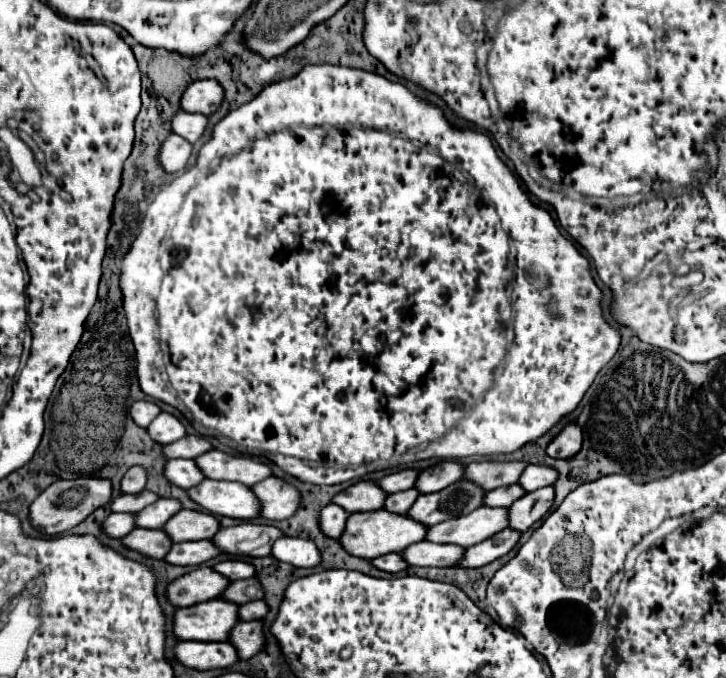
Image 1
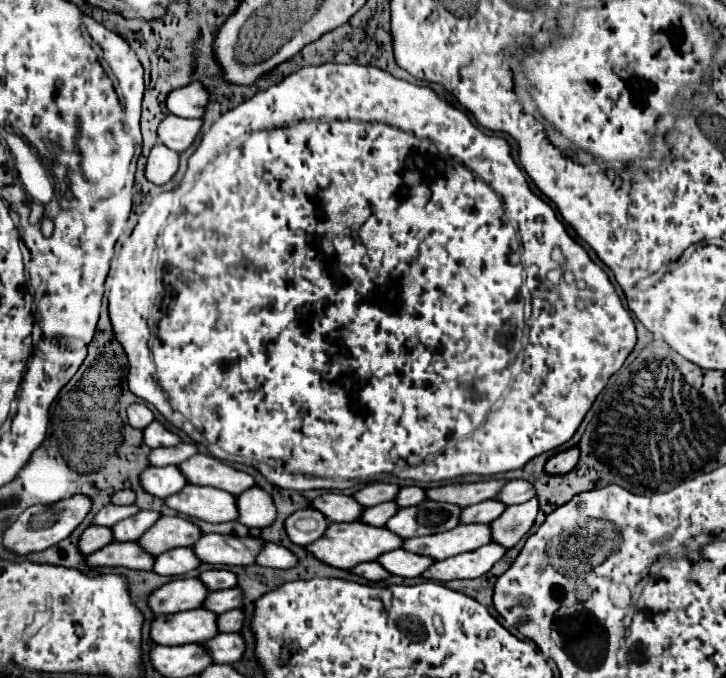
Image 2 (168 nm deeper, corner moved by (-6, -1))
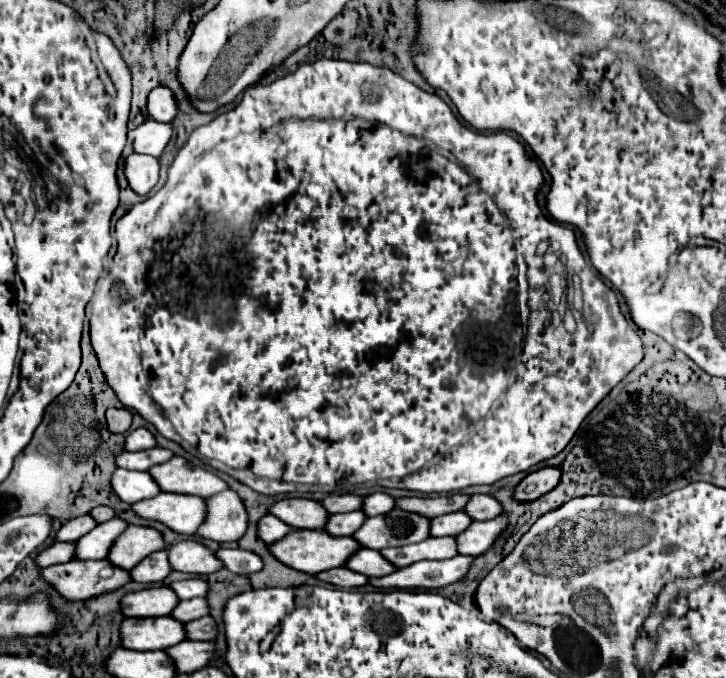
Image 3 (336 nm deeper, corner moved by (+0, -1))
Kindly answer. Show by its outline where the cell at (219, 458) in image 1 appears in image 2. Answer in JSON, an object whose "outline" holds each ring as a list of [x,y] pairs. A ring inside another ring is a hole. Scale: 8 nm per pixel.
{"outline":[[[199,452],[197,456],[185,460],[185,464],[179,464],[179,468],[187,476],[189,484],[215,486],[237,496],[255,486],[255,478],[251,474],[235,470],[207,452]]]}

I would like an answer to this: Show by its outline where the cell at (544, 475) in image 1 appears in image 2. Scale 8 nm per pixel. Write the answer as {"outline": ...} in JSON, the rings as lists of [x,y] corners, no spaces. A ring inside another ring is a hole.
{"outline":[[[511,480],[505,484],[505,488],[499,492],[497,500],[505,502],[507,506],[511,504],[521,504],[521,502],[527,502],[531,498],[535,498],[537,492],[535,492],[535,486],[527,480]]]}

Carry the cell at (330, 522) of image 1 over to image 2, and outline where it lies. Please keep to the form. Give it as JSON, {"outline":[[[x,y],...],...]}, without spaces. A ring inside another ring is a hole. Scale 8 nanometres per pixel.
{"outline":[[[313,508],[299,510],[291,514],[289,520],[285,520],[285,530],[289,538],[295,540],[295,544],[299,546],[305,546],[305,544],[309,546],[317,542],[327,528],[329,528],[329,520],[325,520],[325,516]]]}

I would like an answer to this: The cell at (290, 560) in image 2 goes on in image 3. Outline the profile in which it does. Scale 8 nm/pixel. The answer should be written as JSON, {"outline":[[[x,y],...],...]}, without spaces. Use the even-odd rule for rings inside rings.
{"outline":[[[219,548],[215,552],[215,556],[223,562],[223,568],[227,568],[233,574],[251,574],[251,572],[259,572],[259,568],[263,566],[263,562],[259,560],[259,556],[255,556],[253,552],[247,550],[231,550],[231,548]]]}

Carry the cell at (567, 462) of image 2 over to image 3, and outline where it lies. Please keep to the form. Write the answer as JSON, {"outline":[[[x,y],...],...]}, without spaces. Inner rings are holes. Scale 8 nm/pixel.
{"outline":[[[541,468],[537,472],[531,472],[517,484],[517,488],[513,490],[513,498],[519,502],[533,502],[553,490],[559,482],[559,476],[559,468]]]}

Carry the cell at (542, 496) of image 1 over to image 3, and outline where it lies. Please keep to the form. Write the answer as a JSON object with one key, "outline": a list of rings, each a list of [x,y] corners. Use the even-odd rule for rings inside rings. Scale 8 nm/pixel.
{"outline":[[[497,516],[495,520],[487,520],[483,524],[471,522],[469,528],[463,530],[461,534],[457,534],[457,538],[455,538],[459,554],[465,554],[465,556],[483,554],[487,548],[491,548],[491,544],[495,542],[495,536],[499,536],[499,532],[503,532],[503,528],[507,528],[505,516]]]}

